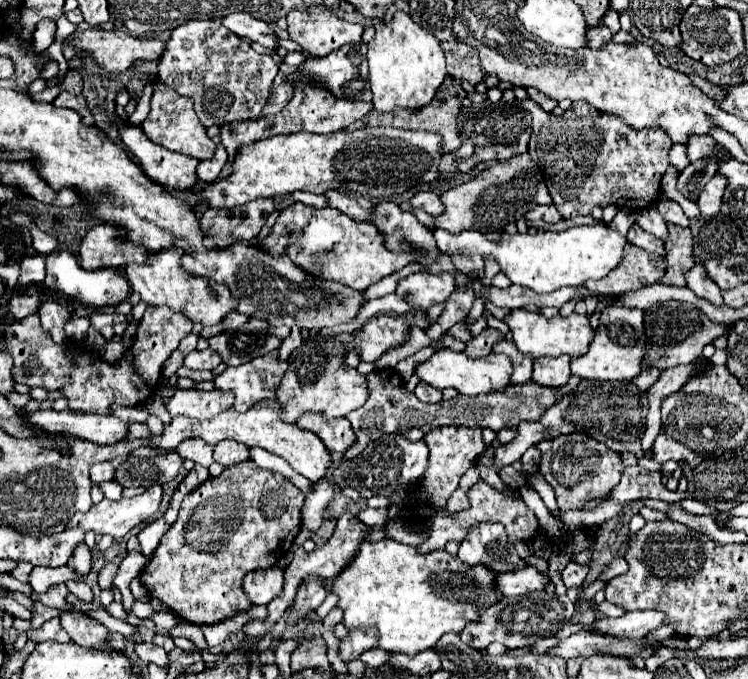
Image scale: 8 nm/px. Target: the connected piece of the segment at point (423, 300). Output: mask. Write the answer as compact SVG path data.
M450 272L440 274L410 274L398 282L396 294L410 302L416 310L426 312L436 302L446 302L448 296L454 292L454 276Z

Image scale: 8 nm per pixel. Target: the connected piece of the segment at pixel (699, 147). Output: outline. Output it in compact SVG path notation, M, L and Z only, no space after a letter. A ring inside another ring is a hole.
M694 136L694 140L690 140L690 144L688 144L688 158L692 162L696 162L706 156L716 158L718 162L726 162L732 158L730 152L726 148L722 148L712 136Z

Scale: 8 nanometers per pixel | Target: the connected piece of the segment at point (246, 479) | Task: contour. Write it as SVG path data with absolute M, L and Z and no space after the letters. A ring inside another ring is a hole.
M252 460L226 468L224 472L226 474L218 478L208 478L184 498L178 520L162 536L160 546L140 574L140 580L152 598L162 600L174 614L192 624L216 624L234 614L248 612L252 604L242 590L242 578L252 570L276 566L292 548L294 538L300 532L300 510L306 496L286 476L274 470L262 470Z

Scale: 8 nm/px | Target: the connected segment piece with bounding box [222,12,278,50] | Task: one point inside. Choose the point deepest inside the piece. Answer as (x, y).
(240, 23)

